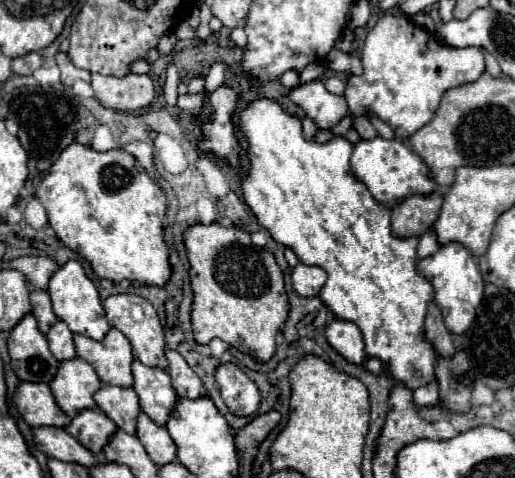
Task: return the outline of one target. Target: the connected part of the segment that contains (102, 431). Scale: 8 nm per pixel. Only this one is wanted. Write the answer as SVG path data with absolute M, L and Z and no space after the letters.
M96 410L80 412L72 424L66 428L74 438L78 438L90 452L100 454L104 446L112 440L118 426L104 414Z

